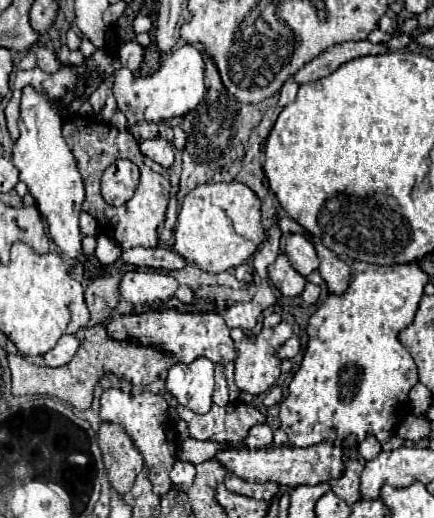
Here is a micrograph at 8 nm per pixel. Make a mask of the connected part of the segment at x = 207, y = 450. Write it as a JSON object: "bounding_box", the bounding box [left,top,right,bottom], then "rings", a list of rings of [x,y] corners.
{"bounding_box":[178,439,228,463],"rings":[[[186,439],[180,443],[178,449],[178,459],[188,461],[188,463],[202,463],[206,459],[214,459],[218,451],[222,451],[228,445],[222,443],[214,443],[214,441],[198,441],[198,439]]]}

